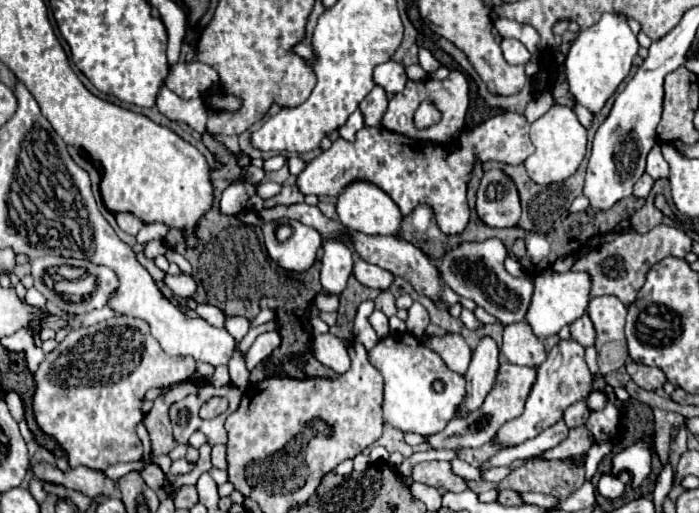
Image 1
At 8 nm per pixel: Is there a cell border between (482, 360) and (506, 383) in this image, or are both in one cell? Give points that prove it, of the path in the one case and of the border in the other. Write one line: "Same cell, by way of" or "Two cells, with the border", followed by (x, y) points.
Two cells, with the border (457, 416), (469, 415), (470, 411), (478, 410), (478, 407), (482, 406), (486, 395), (493, 389), (502, 361)

